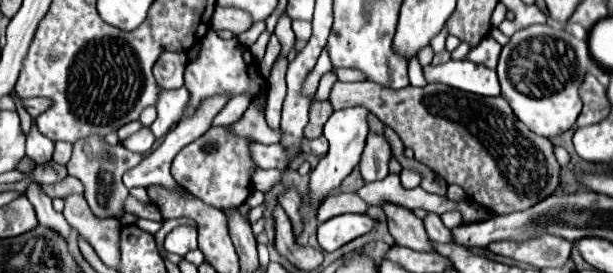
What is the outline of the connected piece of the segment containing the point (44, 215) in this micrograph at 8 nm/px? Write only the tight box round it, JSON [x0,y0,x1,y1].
[26,183,71,239]

